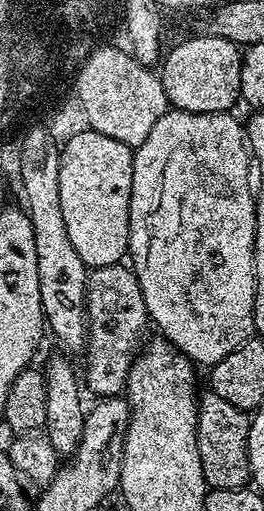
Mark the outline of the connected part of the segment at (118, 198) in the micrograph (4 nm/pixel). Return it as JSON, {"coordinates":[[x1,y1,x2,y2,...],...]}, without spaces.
{"coordinates":[[86,129,60,146,60,208,68,227,68,240,87,268,111,266,122,262,130,248,130,197,132,196,132,164,134,150,110,136]]}

